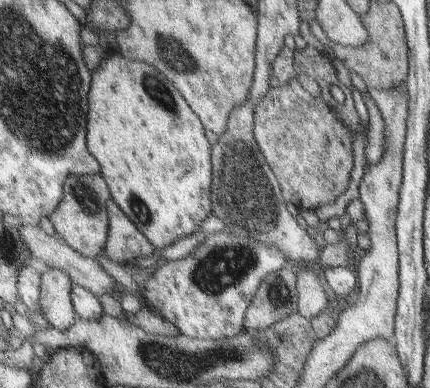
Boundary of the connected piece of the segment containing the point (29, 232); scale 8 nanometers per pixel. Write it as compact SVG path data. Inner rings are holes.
M24 225L20 229L20 233L25 239L27 248L29 249L30 256L35 260L41 260L46 264L47 270L59 269L65 271L71 277L71 280L78 285L88 288L93 294L103 296L103 294L110 294L113 286L116 283L111 276L105 272L99 262L91 257L83 256L77 252L72 246L69 246L61 237L49 236L45 230L38 226Z

